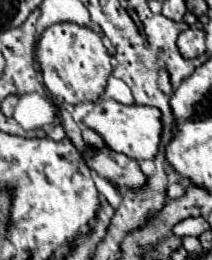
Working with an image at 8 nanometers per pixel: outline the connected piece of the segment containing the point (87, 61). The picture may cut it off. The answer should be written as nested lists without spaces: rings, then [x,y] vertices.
[[[54,23],[42,31],[36,57],[42,69],[44,85],[56,97],[56,101],[66,105],[78,105],[80,101],[96,101],[104,89],[106,81],[112,73],[110,53],[102,43],[102,37],[88,27],[76,23]]]

